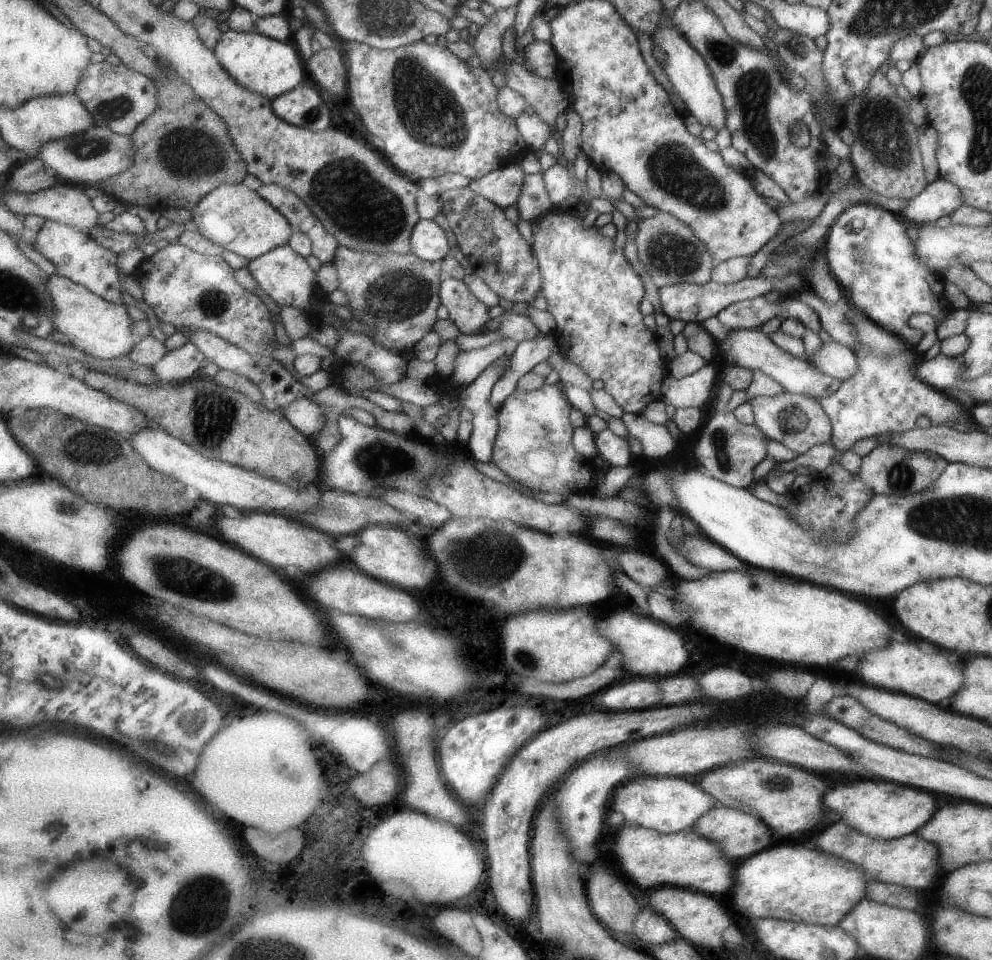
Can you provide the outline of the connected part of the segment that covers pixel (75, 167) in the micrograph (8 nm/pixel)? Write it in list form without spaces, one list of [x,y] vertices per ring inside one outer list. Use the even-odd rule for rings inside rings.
[[[97,126],[82,135],[48,142],[39,158],[46,164],[47,170],[57,174],[63,182],[83,187],[85,184],[101,183],[106,178],[132,170],[132,166],[136,164],[136,148],[131,135],[116,133],[109,127]]]

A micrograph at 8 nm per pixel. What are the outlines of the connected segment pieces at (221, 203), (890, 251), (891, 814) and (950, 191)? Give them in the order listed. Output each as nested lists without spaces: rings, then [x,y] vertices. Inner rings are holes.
[[[242,183],[221,185],[212,190],[193,214],[195,227],[204,237],[250,261],[277,247],[287,245],[292,240],[293,230],[287,217],[265,200],[257,190],[250,190]]]
[[[855,203],[842,210],[828,229],[825,258],[841,288],[842,299],[862,312],[874,325],[913,348],[923,333],[909,325],[912,314],[931,315],[938,326],[953,312],[954,306],[944,298],[943,278],[916,257],[906,228],[894,213],[877,205]]]
[[[847,779],[847,780],[853,780],[851,784],[837,784],[837,786],[833,786],[833,788],[829,788],[829,790],[826,790],[825,793],[823,793],[823,804],[822,808],[827,812],[827,810],[831,810],[831,812],[837,812],[839,814],[839,820],[843,822],[847,822],[847,824],[851,824],[851,828],[854,828],[855,830],[858,830],[861,834],[864,834],[865,836],[870,836],[871,838],[881,839],[881,840],[891,840],[896,839],[897,837],[902,837],[908,834],[911,834],[915,829],[918,829],[919,826],[924,825],[929,818],[931,818],[932,812],[935,810],[933,806],[933,798],[931,796],[931,793],[928,793],[924,790],[919,790],[910,786],[900,785],[894,782],[889,782],[886,780],[881,779]]]
[[[939,178],[907,200],[905,208],[897,214],[916,225],[935,223],[937,218],[950,217],[963,204],[961,190],[952,182]]]

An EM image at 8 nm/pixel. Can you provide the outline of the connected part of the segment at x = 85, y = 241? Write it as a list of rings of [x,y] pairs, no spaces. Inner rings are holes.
[[[46,219],[43,228],[38,232],[36,249],[53,262],[57,274],[89,287],[89,290],[105,297],[109,302],[125,305],[123,292],[120,290],[118,254],[101,246],[88,232]]]

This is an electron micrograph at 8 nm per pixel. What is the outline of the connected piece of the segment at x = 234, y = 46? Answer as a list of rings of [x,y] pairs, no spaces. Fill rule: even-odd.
[[[229,29],[222,34],[215,50],[225,70],[241,85],[265,97],[277,98],[296,89],[305,80],[300,52],[292,40],[281,42],[257,31],[240,33]]]

